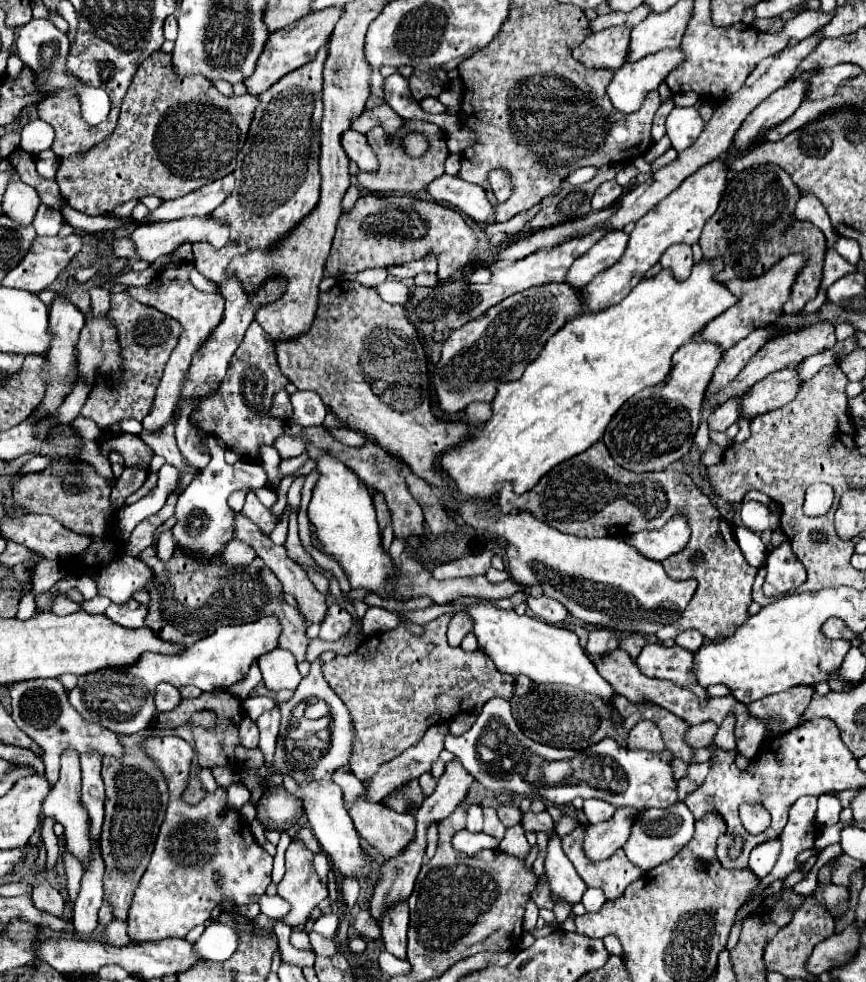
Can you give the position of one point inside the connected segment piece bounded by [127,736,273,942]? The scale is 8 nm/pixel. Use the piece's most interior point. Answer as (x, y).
(178, 891)

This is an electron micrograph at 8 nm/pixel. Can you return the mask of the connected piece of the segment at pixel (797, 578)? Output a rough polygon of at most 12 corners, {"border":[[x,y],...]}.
{"border":[[787,540],[769,552],[765,596],[785,596],[807,582]]}

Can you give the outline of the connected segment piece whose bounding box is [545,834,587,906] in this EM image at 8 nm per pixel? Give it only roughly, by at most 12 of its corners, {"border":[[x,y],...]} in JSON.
{"border":[[561,838],[547,842],[545,876],[551,892],[573,904],[587,888],[567,860]]}

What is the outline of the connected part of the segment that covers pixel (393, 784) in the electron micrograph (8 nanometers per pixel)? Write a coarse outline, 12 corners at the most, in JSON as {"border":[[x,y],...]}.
{"border":[[449,722],[379,766],[363,782],[367,802],[379,802],[409,778],[419,778],[443,750]]}

